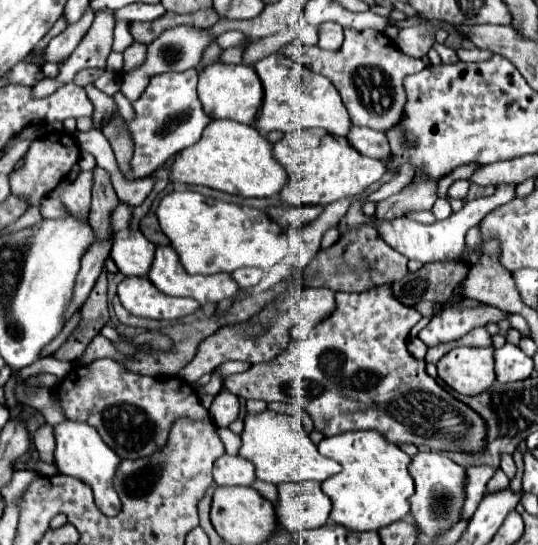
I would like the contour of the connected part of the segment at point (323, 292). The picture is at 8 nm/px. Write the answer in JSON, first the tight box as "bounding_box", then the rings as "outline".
{"bounding_box":[292,287,336,339],"outline":[[[306,287],[300,295],[298,307],[302,311],[300,313],[302,319],[294,323],[292,337],[294,339],[304,339],[304,337],[308,337],[308,333],[312,331],[312,327],[316,323],[324,321],[324,317],[334,313],[336,293],[328,287]]]}

